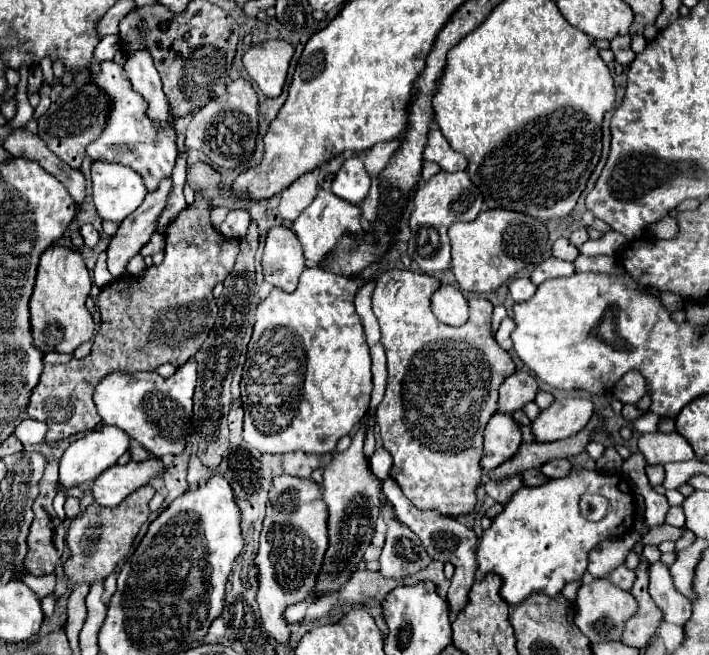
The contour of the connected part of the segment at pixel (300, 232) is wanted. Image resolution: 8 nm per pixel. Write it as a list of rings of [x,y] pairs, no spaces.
[[[320,189],[316,199],[302,211],[302,215],[292,223],[292,231],[296,233],[298,241],[304,247],[304,257],[310,263],[320,265],[322,259],[336,247],[338,239],[342,237],[344,231],[352,231],[352,233],[360,233],[362,225],[360,225],[360,209],[340,197],[336,197],[332,191]]]

